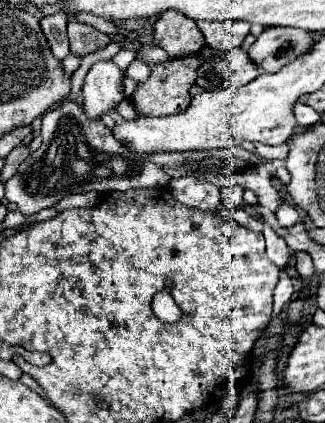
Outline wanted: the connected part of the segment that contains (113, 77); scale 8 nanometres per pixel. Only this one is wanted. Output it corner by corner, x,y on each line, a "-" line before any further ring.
112,60
92,64
84,78
84,110
88,118
98,118
124,100
124,72

